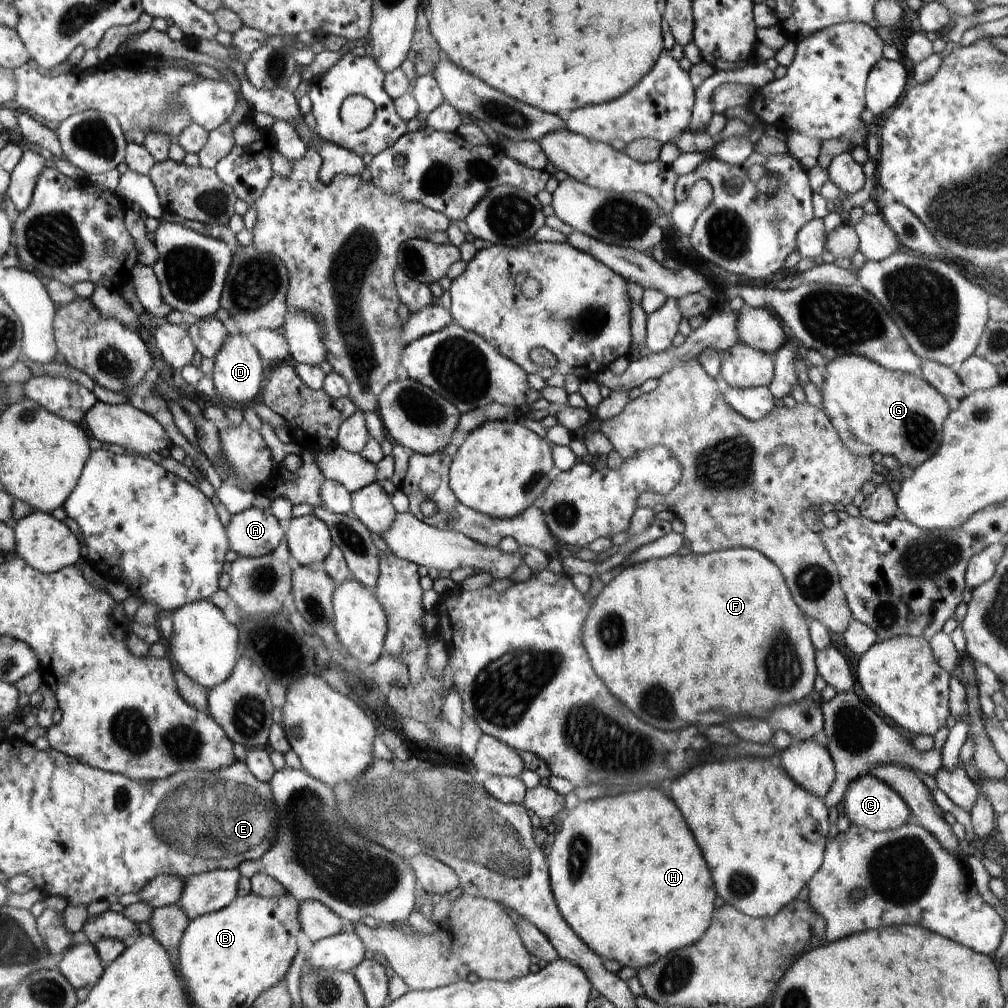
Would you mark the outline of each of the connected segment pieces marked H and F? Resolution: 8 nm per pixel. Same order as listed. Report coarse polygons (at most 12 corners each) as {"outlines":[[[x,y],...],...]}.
{"outlines":[[[662,788],[581,801],[558,910],[622,968],[696,944],[716,890]],[[756,549],[605,586],[592,668],[660,730],[814,691],[807,620]]]}

